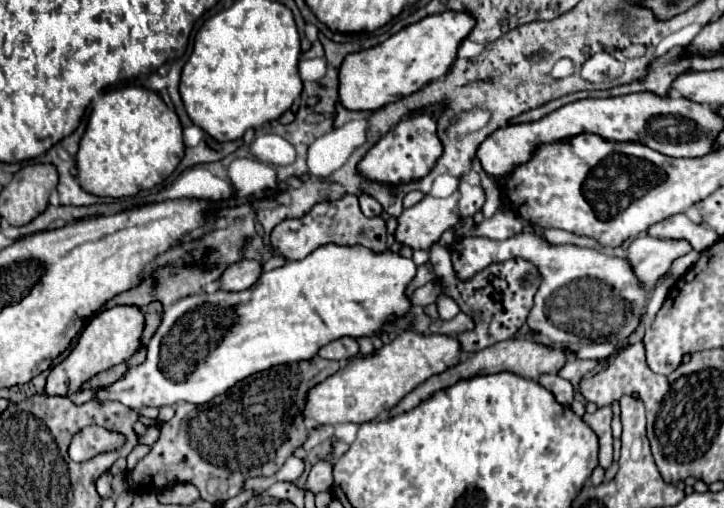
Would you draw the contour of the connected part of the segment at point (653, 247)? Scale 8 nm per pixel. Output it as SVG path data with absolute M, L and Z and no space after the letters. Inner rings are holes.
M641 236L631 242L627 250L627 260L631 260L631 266L635 268L635 276L639 276L639 282L651 286L669 272L671 264L677 258L689 252L691 244L687 240Z

